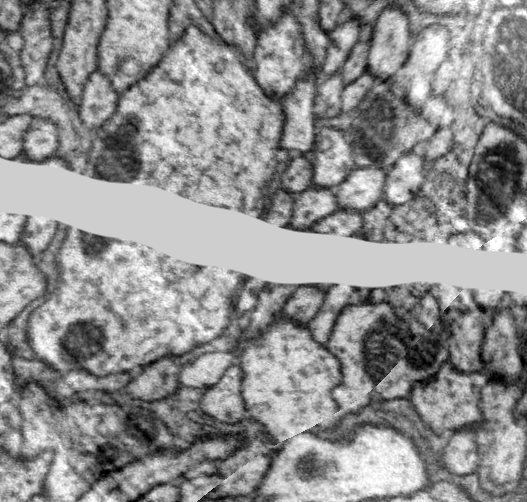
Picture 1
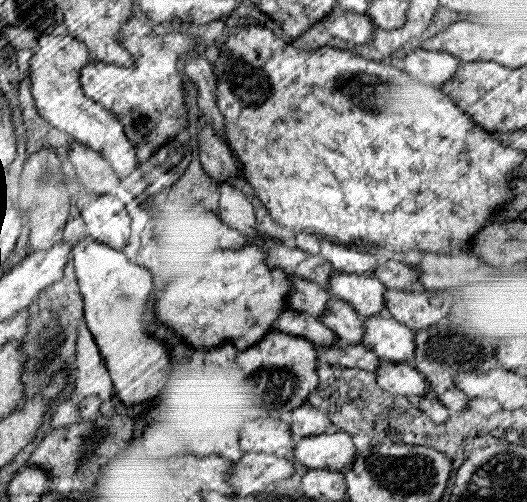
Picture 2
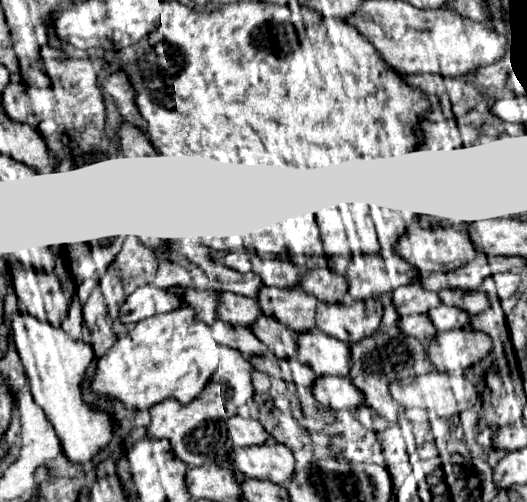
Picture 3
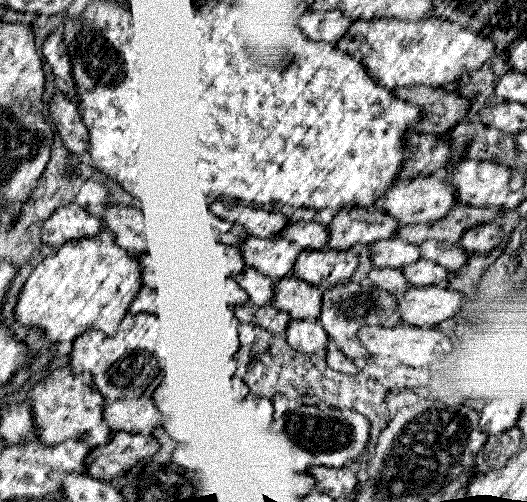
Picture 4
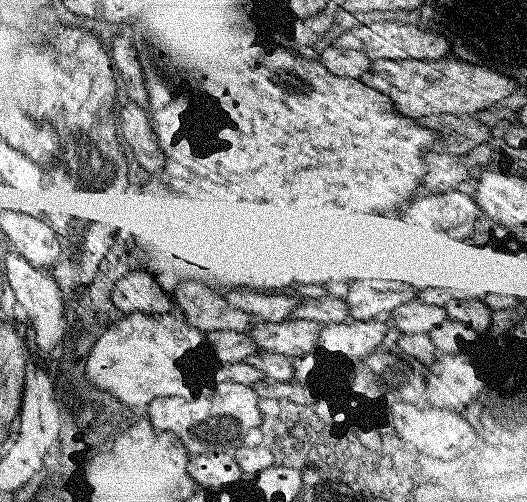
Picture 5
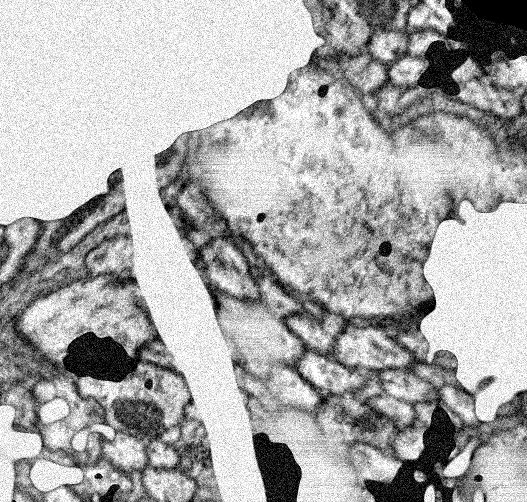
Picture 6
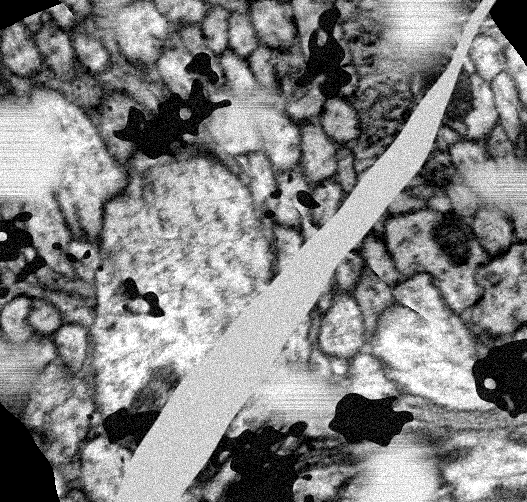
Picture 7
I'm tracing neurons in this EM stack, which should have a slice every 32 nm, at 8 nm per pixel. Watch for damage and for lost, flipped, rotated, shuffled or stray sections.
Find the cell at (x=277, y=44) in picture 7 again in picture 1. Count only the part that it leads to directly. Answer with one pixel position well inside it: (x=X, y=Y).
(x=390, y=48)

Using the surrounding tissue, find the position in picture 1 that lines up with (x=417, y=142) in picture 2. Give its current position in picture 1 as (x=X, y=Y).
(x=170, y=129)

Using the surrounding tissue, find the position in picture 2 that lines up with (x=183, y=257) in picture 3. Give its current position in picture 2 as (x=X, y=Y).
(x=245, y=190)

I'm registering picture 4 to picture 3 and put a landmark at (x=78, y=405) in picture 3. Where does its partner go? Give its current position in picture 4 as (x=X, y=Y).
(x=5, y=326)

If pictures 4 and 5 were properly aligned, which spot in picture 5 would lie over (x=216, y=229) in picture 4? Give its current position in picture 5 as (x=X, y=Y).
(x=234, y=319)

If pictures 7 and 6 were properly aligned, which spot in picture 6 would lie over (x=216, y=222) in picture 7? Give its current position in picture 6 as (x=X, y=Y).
(x=345, y=266)

